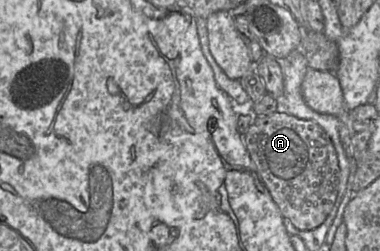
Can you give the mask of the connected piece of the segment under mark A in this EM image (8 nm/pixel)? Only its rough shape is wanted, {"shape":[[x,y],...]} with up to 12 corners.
{"shape":[[280,108],[243,140],[282,216],[318,228],[335,205],[323,128]]}

